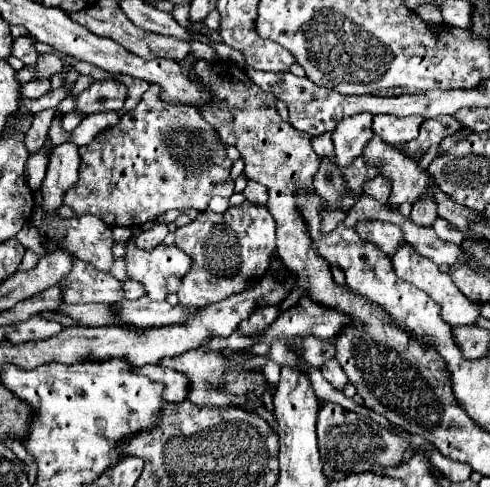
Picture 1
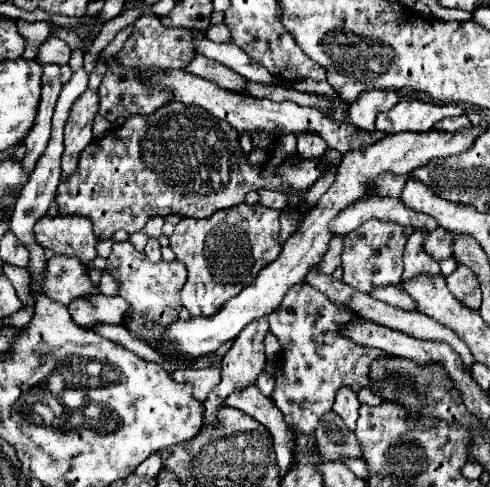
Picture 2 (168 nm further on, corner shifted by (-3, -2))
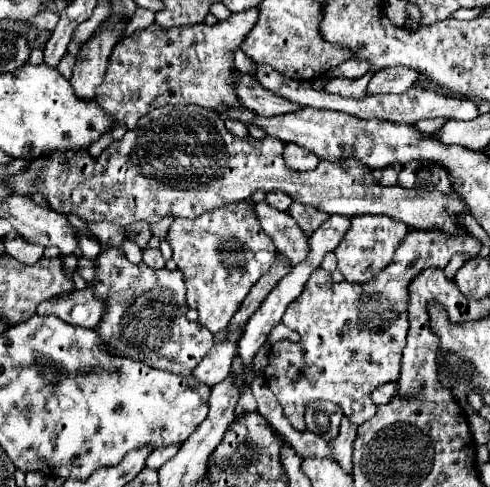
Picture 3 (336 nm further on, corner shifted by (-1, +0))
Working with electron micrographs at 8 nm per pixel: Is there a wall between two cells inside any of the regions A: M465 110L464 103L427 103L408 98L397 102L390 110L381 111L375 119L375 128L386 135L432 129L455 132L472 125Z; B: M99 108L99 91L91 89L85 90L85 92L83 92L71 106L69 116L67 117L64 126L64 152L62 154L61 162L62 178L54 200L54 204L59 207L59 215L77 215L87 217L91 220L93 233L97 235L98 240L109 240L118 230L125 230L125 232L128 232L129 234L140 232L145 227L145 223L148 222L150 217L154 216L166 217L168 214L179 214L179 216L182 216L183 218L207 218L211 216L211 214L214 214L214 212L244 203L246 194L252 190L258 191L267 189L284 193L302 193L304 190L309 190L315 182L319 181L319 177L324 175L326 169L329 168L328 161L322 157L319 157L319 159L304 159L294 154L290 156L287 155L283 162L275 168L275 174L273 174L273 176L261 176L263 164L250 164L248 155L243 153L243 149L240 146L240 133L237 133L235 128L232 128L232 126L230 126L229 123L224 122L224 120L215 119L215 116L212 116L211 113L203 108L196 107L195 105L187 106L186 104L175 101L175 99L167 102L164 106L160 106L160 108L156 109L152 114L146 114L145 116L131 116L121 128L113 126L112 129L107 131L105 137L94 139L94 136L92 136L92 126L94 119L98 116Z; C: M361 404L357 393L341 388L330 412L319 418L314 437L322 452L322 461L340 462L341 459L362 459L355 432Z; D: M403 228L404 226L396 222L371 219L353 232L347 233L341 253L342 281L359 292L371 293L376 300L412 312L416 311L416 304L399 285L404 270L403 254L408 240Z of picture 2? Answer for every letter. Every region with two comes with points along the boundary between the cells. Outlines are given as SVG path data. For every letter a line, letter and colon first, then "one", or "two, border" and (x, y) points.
A: two, border (464, 113), (440, 119), (433, 126), (434, 128)
B: two, border (94, 139), (78, 155), (76, 170), (62, 177)
C: two, border (332, 408), (342, 420), (352, 430)
D: two, border (398, 285), (376, 286), (370, 292)

